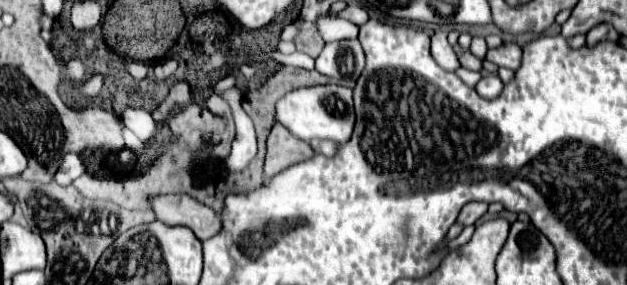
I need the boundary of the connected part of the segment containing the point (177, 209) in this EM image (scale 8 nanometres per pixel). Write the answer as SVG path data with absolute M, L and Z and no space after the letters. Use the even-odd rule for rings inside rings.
M187 193L149 197L149 205L161 223L185 225L193 229L201 241L209 239L221 227L217 213Z

